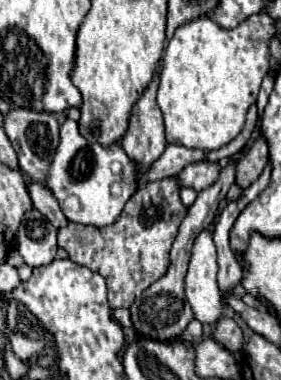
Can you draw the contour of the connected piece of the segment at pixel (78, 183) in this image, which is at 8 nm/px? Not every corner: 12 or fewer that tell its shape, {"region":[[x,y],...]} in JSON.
{"region":[[67,118],[47,186],[67,220],[117,222],[139,186],[203,150],[169,144],[147,170],[119,144],[85,140]]}

